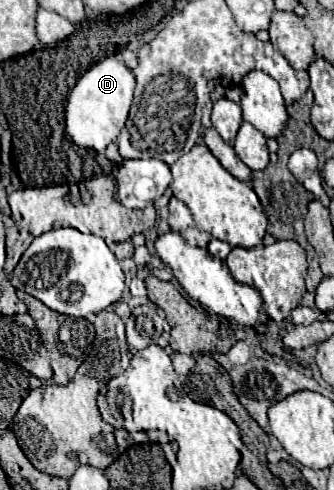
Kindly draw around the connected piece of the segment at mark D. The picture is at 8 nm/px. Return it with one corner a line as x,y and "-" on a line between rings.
116,56
104,58
102,62
94,64
74,86
66,106
66,132
74,140
74,144
82,148
92,148
96,152
104,152
108,144
112,144
124,122
128,118
128,110
132,104
134,92
134,74
124,66
122,60

